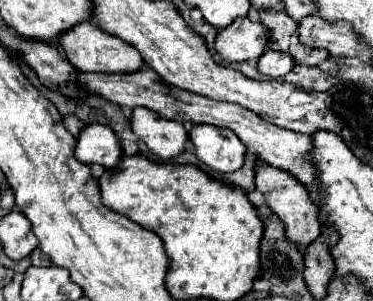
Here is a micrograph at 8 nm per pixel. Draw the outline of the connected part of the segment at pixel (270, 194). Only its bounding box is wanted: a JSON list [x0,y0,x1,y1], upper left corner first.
[256,160,320,250]

